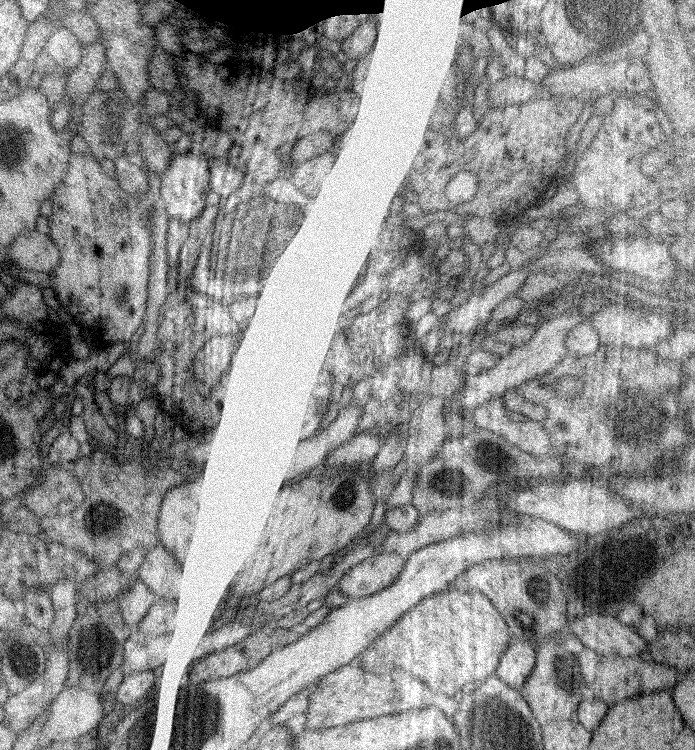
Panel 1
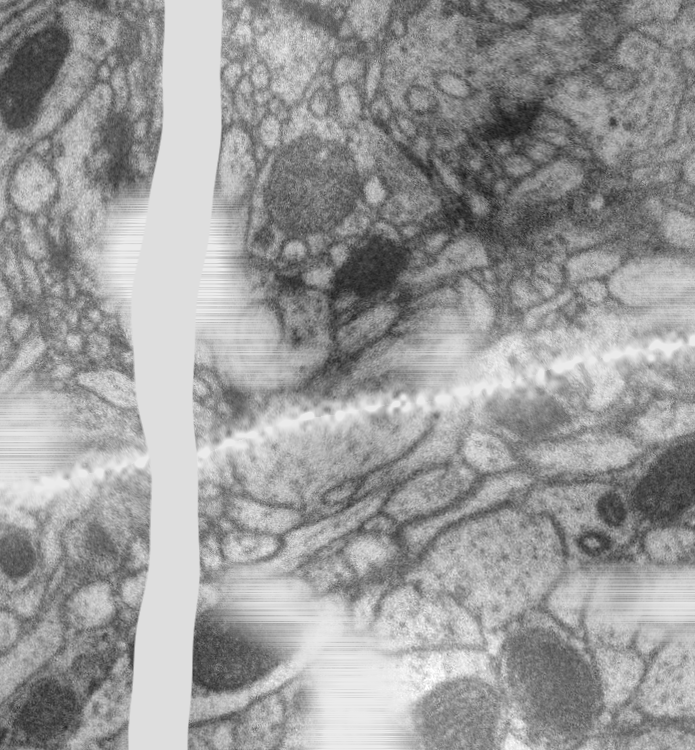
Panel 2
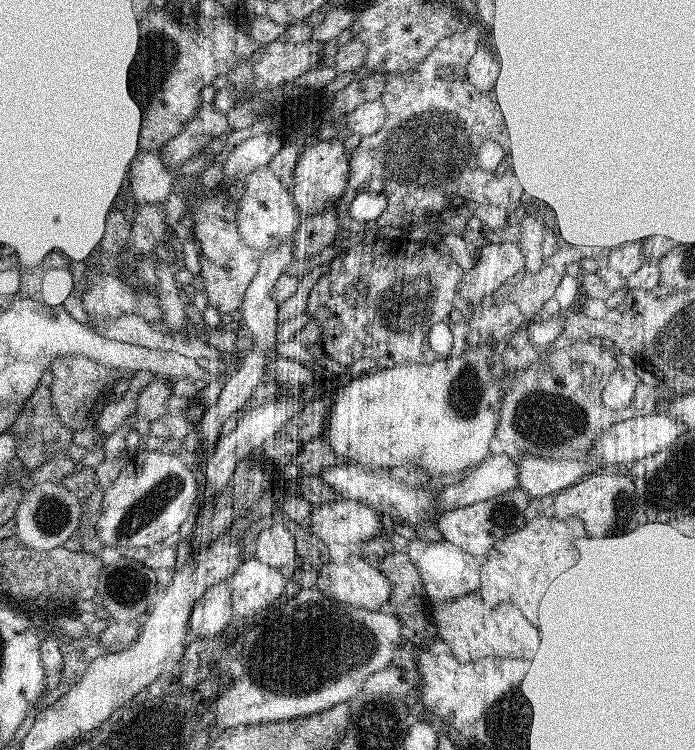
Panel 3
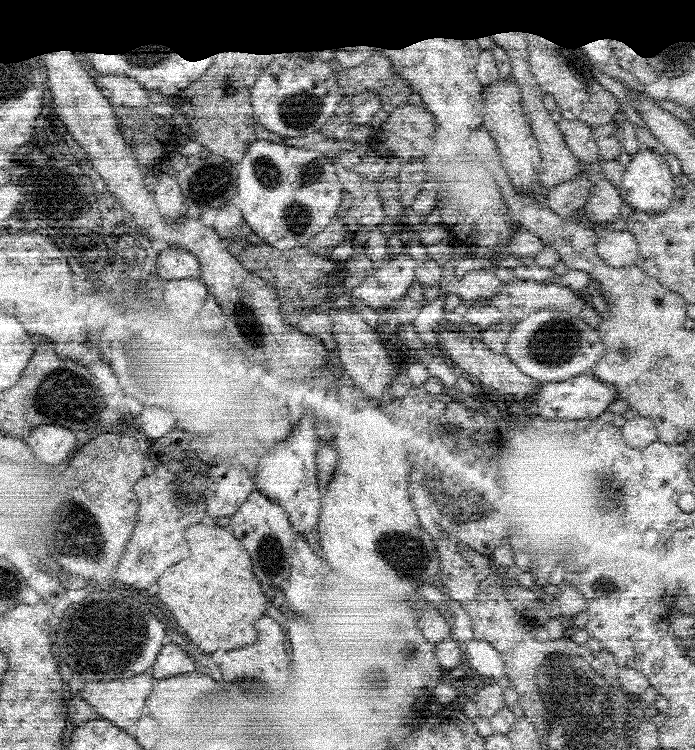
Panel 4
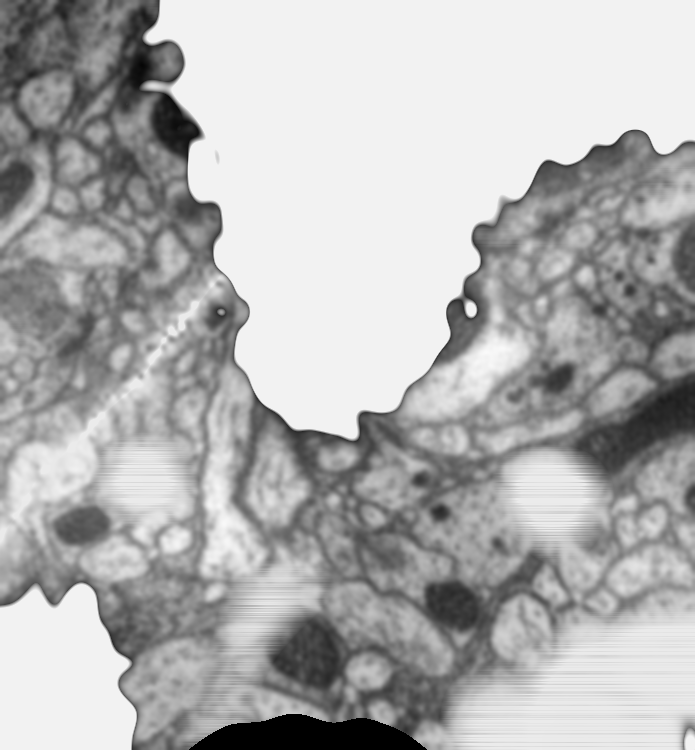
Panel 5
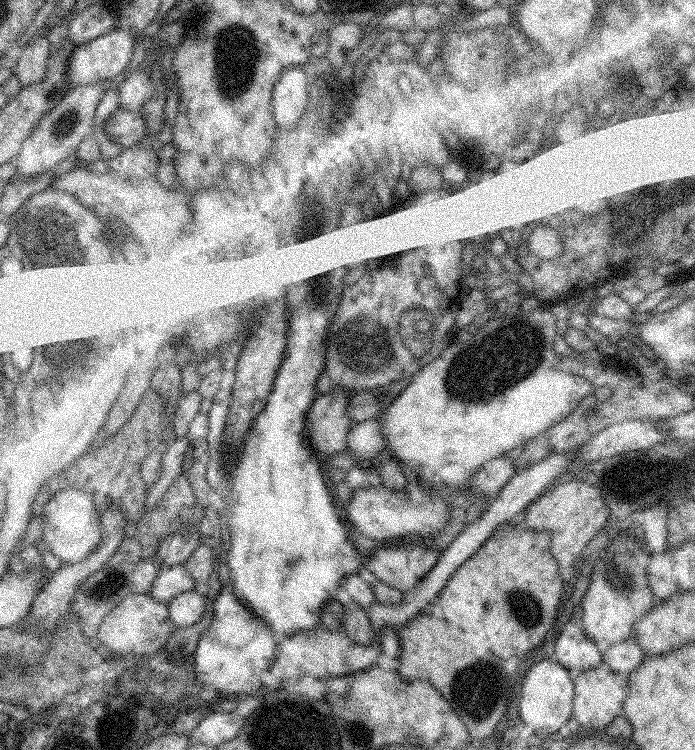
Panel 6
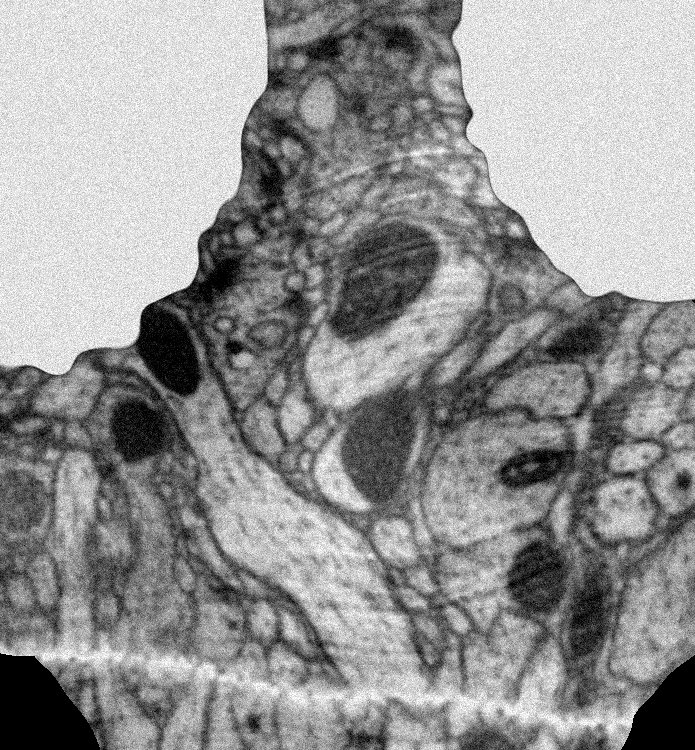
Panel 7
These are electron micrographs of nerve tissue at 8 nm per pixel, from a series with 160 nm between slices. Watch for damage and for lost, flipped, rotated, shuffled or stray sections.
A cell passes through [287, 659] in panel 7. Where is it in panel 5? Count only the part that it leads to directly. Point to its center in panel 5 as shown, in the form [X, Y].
[155, 520]

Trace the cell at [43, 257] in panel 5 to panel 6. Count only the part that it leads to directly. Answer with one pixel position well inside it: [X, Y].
[147, 209]

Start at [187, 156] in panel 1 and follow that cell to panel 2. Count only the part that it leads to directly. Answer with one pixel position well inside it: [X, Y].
[236, 168]

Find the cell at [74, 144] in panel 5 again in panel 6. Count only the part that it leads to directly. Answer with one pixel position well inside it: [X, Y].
[127, 128]

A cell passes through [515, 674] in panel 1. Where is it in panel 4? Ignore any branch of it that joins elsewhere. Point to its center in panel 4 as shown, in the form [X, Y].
[172, 661]

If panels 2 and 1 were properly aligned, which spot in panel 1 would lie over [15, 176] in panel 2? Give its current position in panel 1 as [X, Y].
[21, 243]

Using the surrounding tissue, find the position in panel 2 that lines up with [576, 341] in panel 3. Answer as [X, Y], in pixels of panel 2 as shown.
[531, 351]

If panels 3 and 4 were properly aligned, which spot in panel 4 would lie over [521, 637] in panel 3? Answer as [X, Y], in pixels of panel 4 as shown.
[152, 555]

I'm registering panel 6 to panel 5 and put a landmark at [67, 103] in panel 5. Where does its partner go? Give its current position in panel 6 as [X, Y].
[101, 72]

